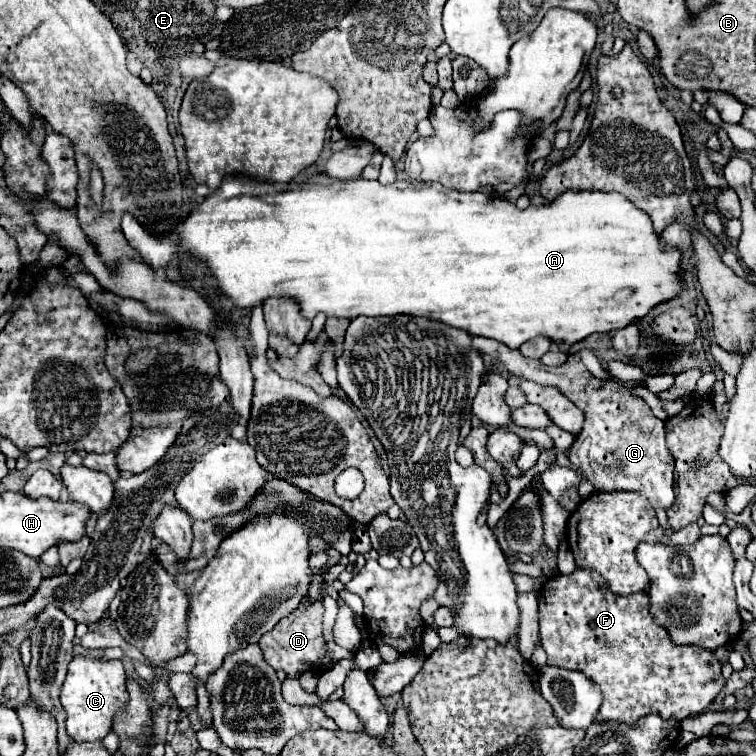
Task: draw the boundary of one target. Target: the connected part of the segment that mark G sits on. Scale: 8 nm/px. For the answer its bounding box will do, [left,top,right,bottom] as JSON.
[472,336,674,508]

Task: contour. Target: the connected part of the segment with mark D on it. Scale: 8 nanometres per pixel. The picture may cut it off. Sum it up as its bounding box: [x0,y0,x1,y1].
[258,600,324,678]

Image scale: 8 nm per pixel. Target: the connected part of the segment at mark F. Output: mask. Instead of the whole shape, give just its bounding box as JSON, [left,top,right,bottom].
[538,568,724,724]

